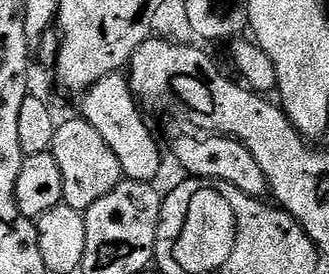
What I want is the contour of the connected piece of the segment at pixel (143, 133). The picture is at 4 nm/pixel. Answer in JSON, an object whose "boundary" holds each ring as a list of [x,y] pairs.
{"boundary":[[[121,73],[105,75],[84,92],[80,99],[80,118],[87,120],[99,132],[99,137],[111,145],[111,153],[115,153],[121,162],[122,176],[125,179],[153,183],[161,171],[161,151],[152,133],[145,128],[145,119],[137,108],[139,103],[129,86],[128,78]]]}

